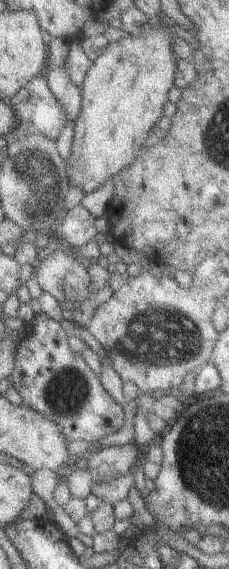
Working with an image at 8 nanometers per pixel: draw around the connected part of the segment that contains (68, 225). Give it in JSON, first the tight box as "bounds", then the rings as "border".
{"bounds":[56,204,97,249],"border":[[[85,204],[72,207],[63,216],[60,228],[57,228],[56,231],[60,233],[62,241],[72,249],[80,248],[93,240],[97,234],[94,227],[96,214],[90,213]]]}

